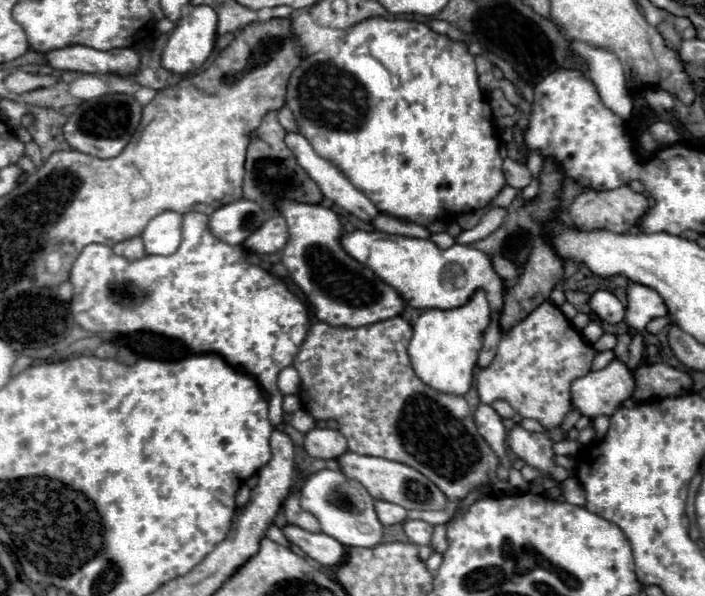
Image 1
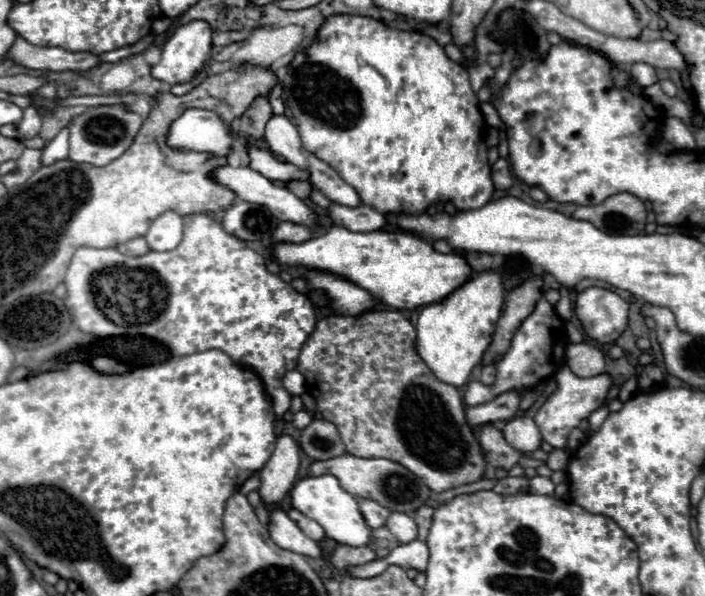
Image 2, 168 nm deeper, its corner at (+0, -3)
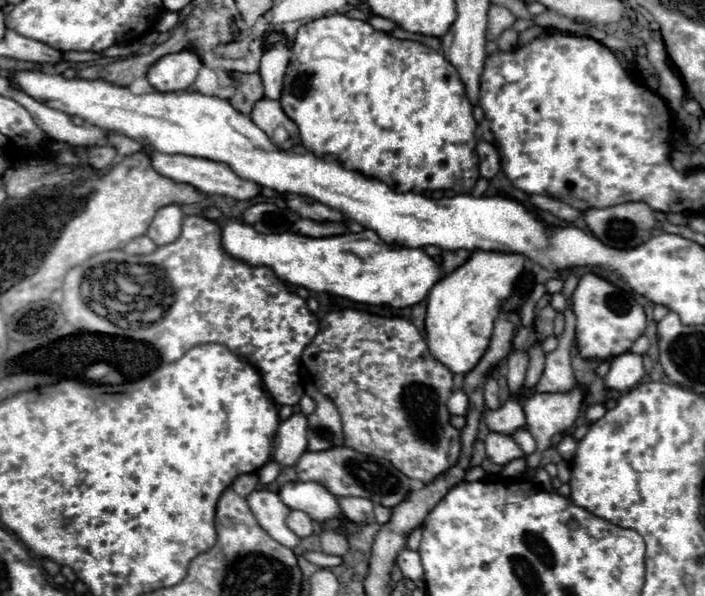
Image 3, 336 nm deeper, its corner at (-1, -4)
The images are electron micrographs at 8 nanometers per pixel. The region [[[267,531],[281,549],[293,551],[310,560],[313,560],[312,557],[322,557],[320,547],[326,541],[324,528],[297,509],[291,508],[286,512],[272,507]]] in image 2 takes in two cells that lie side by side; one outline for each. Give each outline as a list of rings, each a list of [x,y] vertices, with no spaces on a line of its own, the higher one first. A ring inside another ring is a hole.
[[[274,506],[270,509],[267,531],[272,541],[281,549],[293,551],[310,560],[313,560],[312,557],[322,557],[322,543],[304,535],[300,527],[281,508]]]
[[[294,508],[288,510],[287,515],[300,527],[304,535],[307,535],[310,539],[314,539],[314,541],[319,543],[324,543],[324,541],[326,541],[324,528],[321,527],[319,523],[313,519],[309,519],[306,515]]]

